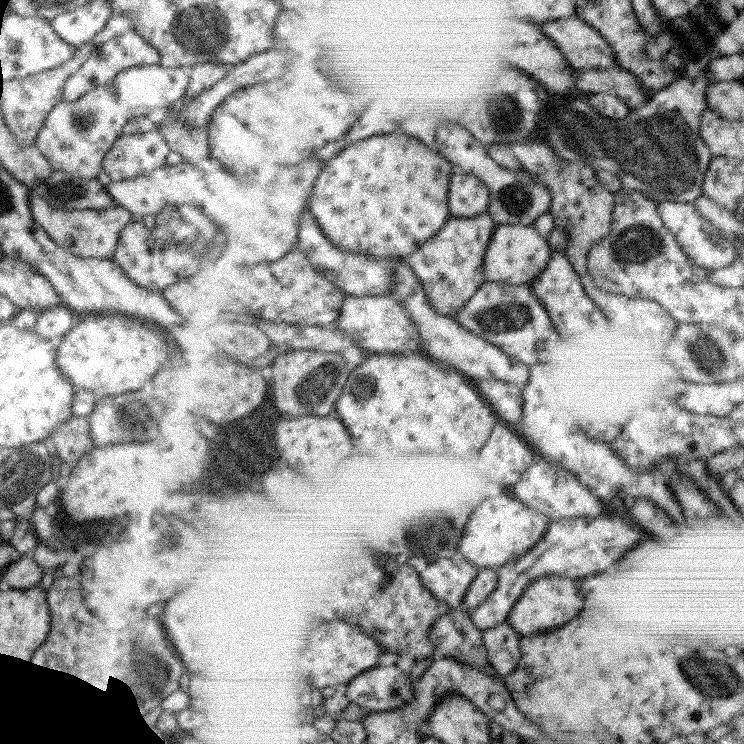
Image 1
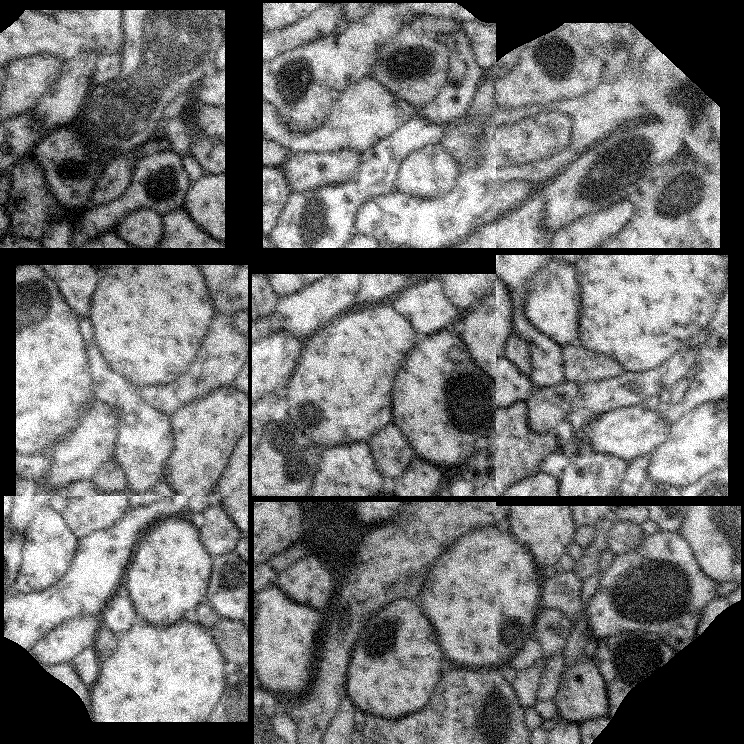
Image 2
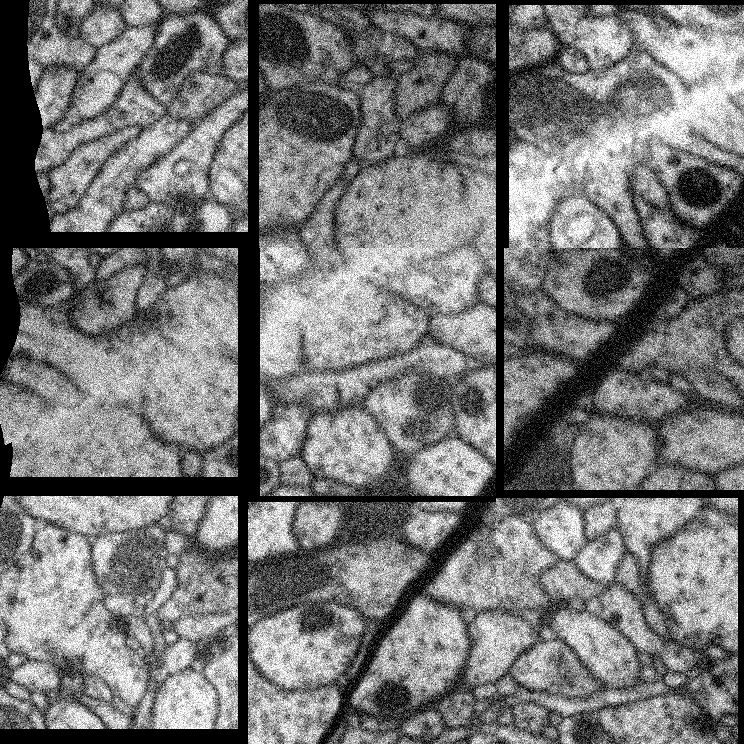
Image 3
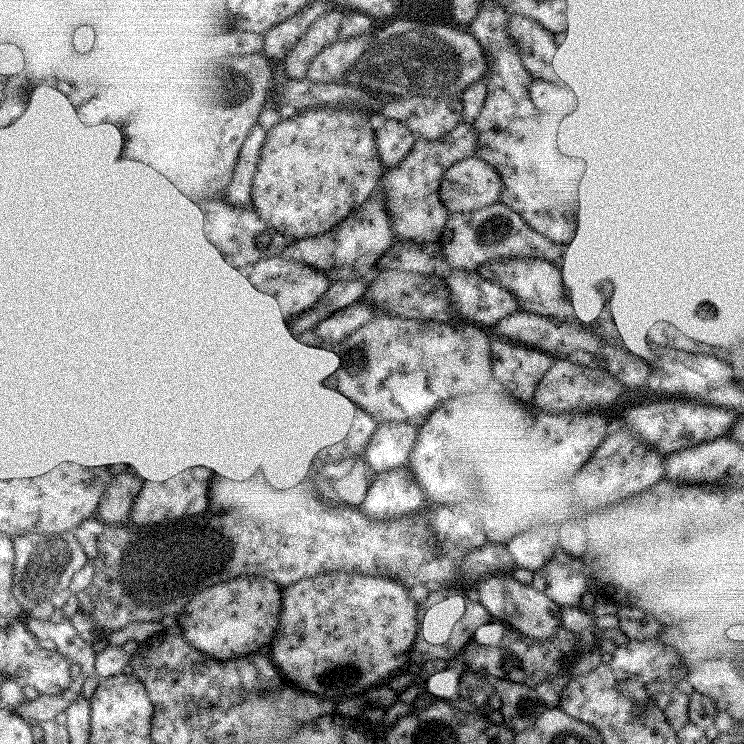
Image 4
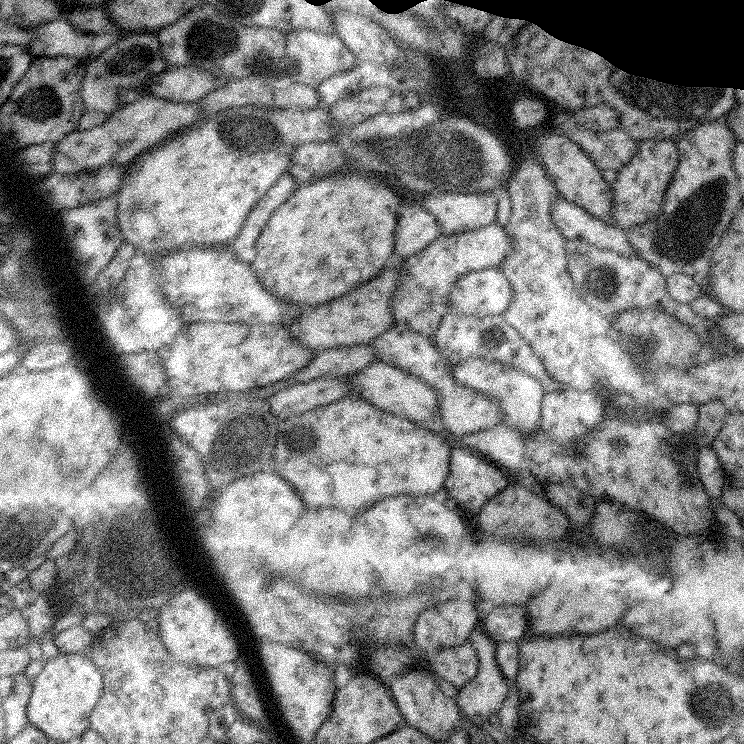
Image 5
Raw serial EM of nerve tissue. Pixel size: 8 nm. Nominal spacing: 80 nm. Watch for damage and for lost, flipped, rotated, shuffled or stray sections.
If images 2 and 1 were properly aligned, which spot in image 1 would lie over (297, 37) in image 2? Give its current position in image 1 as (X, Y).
(686, 233)

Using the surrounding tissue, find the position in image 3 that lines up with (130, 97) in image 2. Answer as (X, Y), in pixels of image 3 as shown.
(573, 103)

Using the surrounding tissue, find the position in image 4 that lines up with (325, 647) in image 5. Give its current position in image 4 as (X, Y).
(400, 564)

